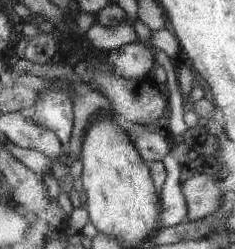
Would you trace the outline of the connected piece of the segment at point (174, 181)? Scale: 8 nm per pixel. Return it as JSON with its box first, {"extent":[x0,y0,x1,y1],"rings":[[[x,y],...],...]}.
{"extent":[162,152,190,227],"rings":[[[173,152],[166,154],[163,160],[168,167],[168,180],[162,188],[162,226],[171,227],[190,221],[188,218],[188,206],[185,196],[182,194],[180,178],[180,165],[174,158]]]}

